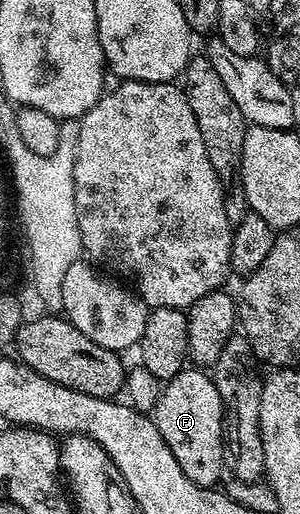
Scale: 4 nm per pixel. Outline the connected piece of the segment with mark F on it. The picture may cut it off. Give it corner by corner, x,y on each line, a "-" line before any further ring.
185,368
177,376
166,379
153,417
165,444
169,444
169,452
173,452
177,464
181,464
181,472
185,472
193,484
211,488
225,474
225,415
215,379
205,373
199,368

